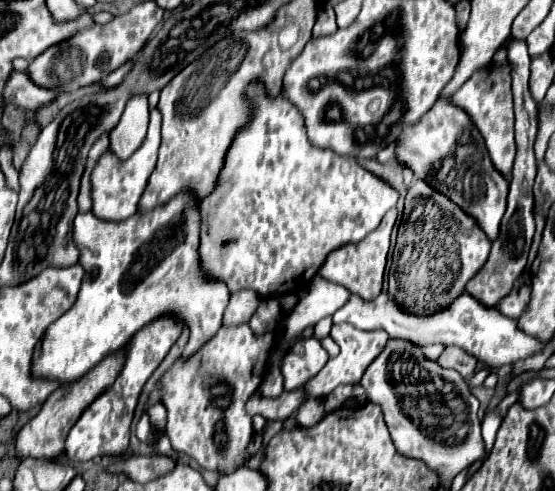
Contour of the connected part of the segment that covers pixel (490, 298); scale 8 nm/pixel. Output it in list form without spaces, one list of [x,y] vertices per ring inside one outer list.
[[[510,37],[510,47],[508,47],[508,61],[512,65],[512,93],[514,93],[514,113],[516,113],[516,161],[514,161],[514,171],[510,179],[510,193],[508,193],[508,207],[500,223],[500,233],[496,241],[492,243],[490,257],[486,265],[468,281],[466,293],[478,299],[484,307],[496,309],[496,305],[510,295],[516,279],[522,275],[526,267],[526,257],[530,249],[530,241],[534,235],[534,197],[532,197],[532,183],[534,183],[534,143],[536,143],[536,133],[538,133],[538,103],[532,99],[530,89],[528,89],[528,79],[530,79],[530,55],[526,49],[524,41],[516,41]]]

